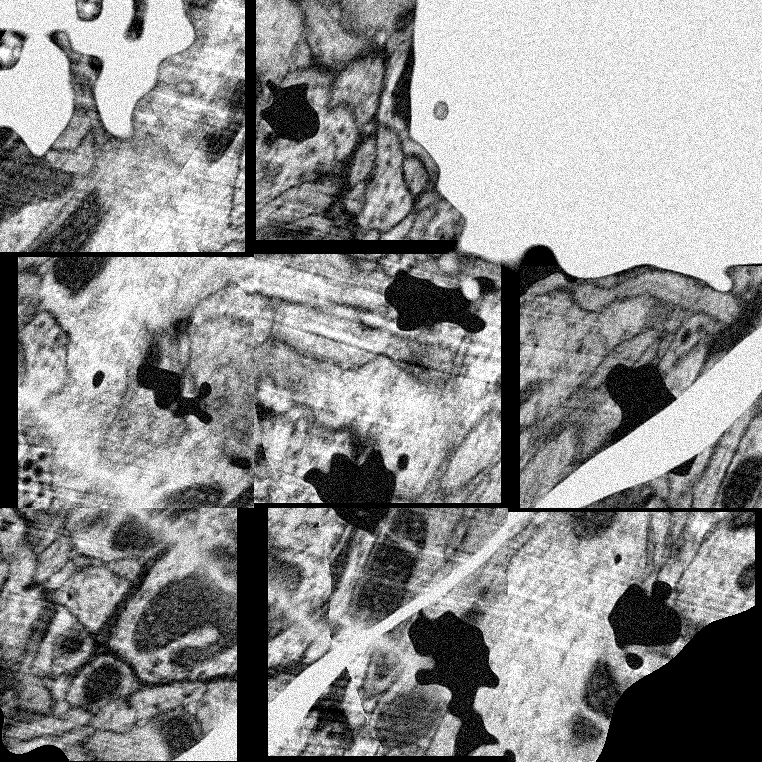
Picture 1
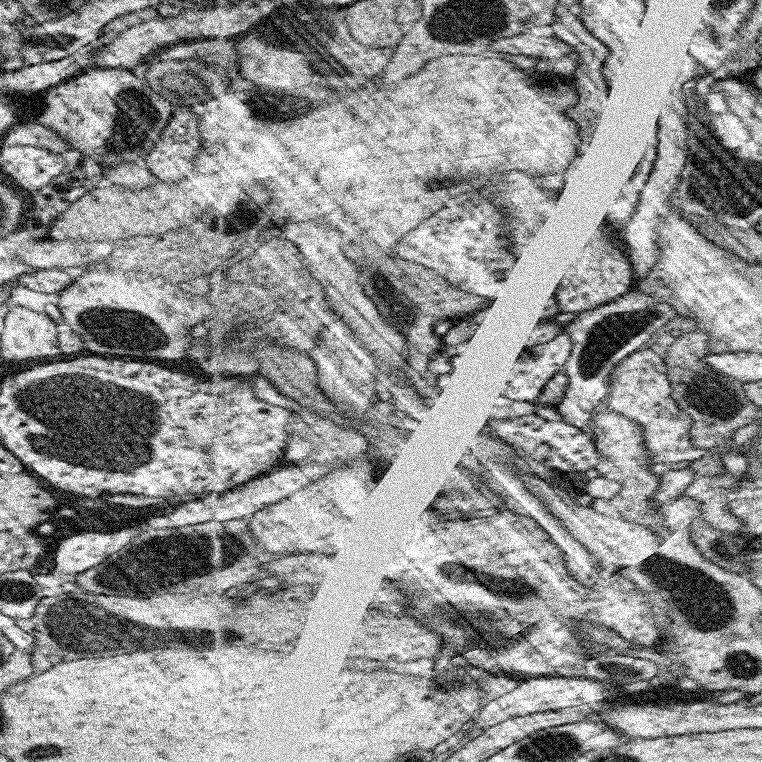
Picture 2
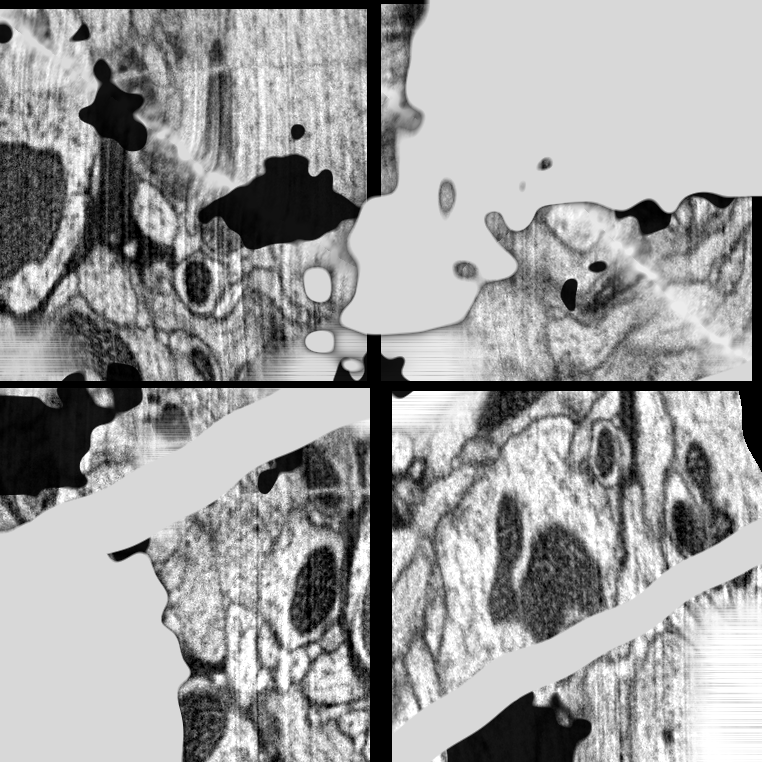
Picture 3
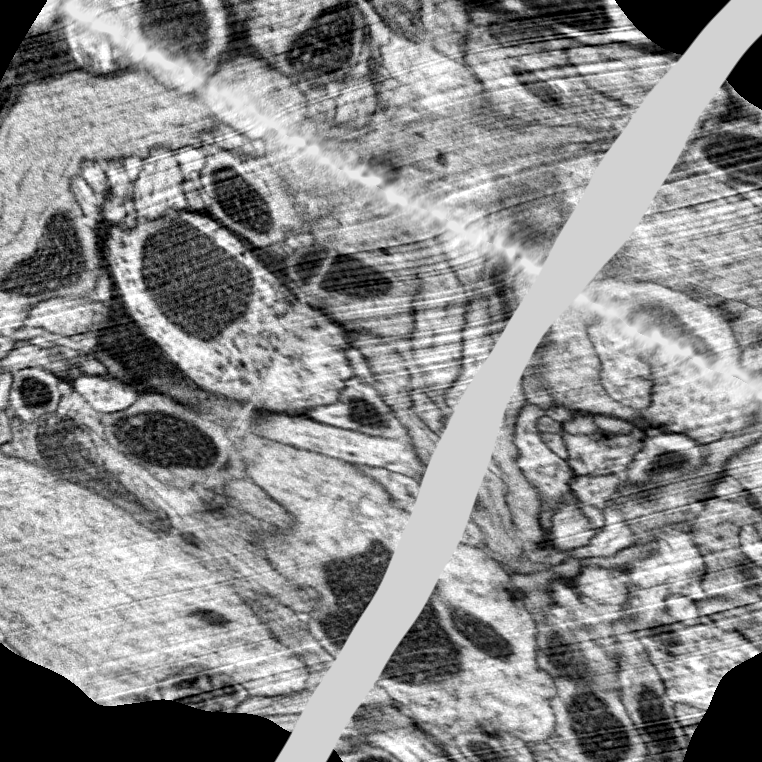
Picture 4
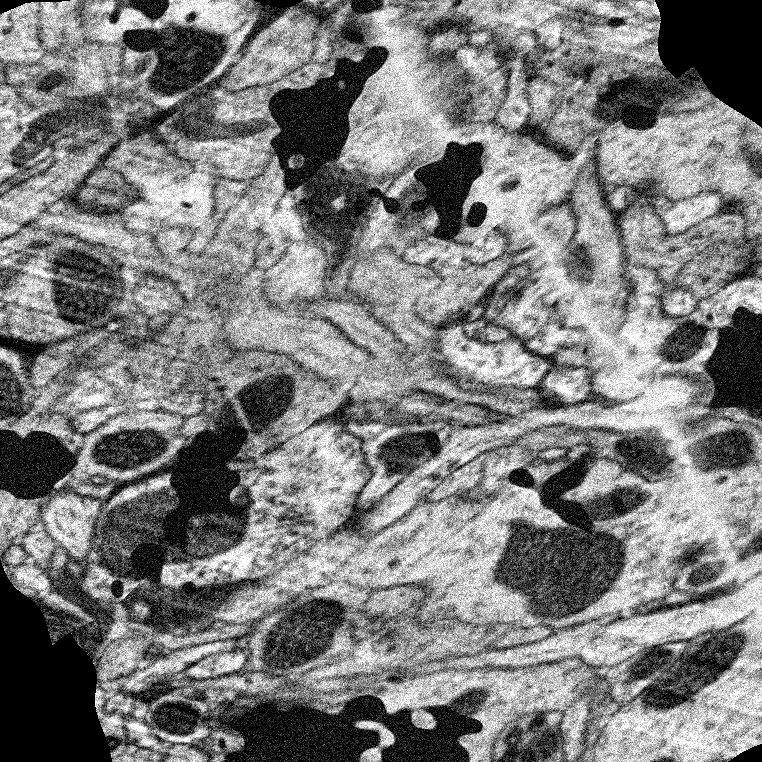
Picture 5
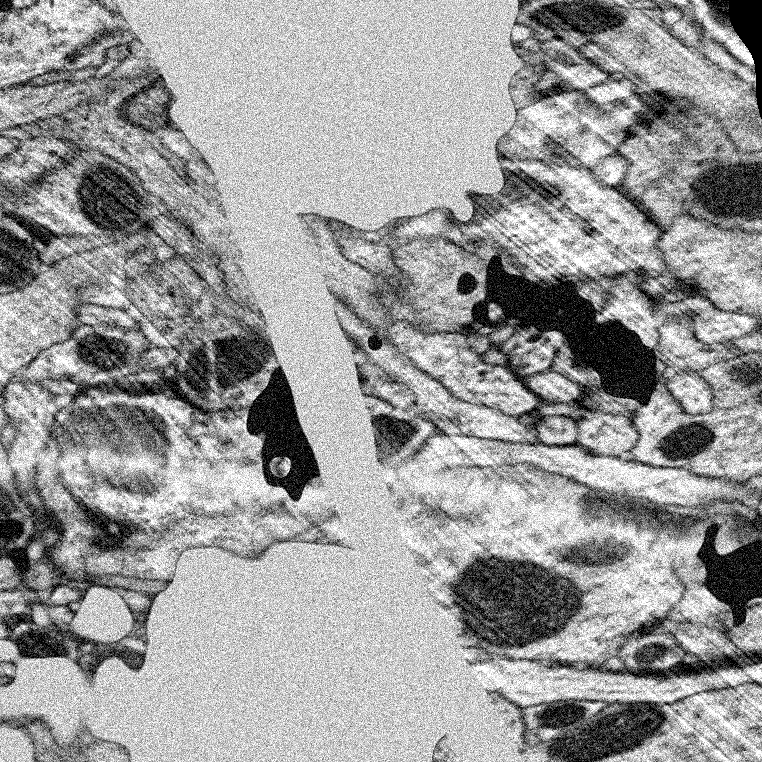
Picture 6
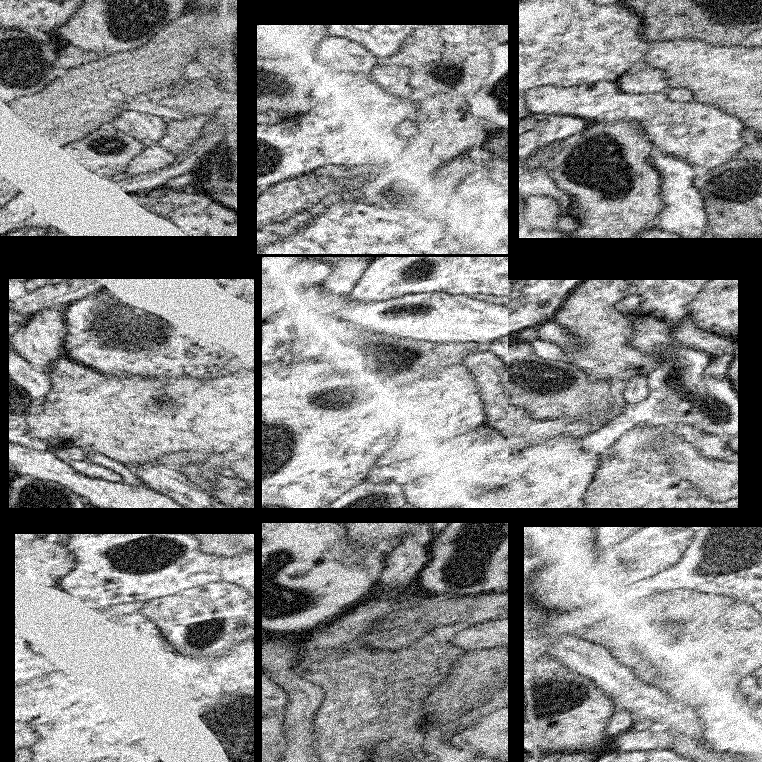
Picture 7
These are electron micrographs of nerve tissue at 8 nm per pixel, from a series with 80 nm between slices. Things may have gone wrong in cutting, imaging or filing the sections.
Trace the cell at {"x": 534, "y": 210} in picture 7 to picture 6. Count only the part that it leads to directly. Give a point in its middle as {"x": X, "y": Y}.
{"x": 553, "y": 386}

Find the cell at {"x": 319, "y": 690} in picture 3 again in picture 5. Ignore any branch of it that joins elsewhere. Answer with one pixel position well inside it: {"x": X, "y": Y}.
{"x": 69, "y": 518}

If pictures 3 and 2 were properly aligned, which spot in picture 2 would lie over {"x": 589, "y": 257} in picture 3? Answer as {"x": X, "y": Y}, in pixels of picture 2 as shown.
{"x": 404, "y": 256}

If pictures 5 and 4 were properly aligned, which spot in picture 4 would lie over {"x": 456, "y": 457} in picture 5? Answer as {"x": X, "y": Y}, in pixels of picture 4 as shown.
{"x": 393, "y": 461}

